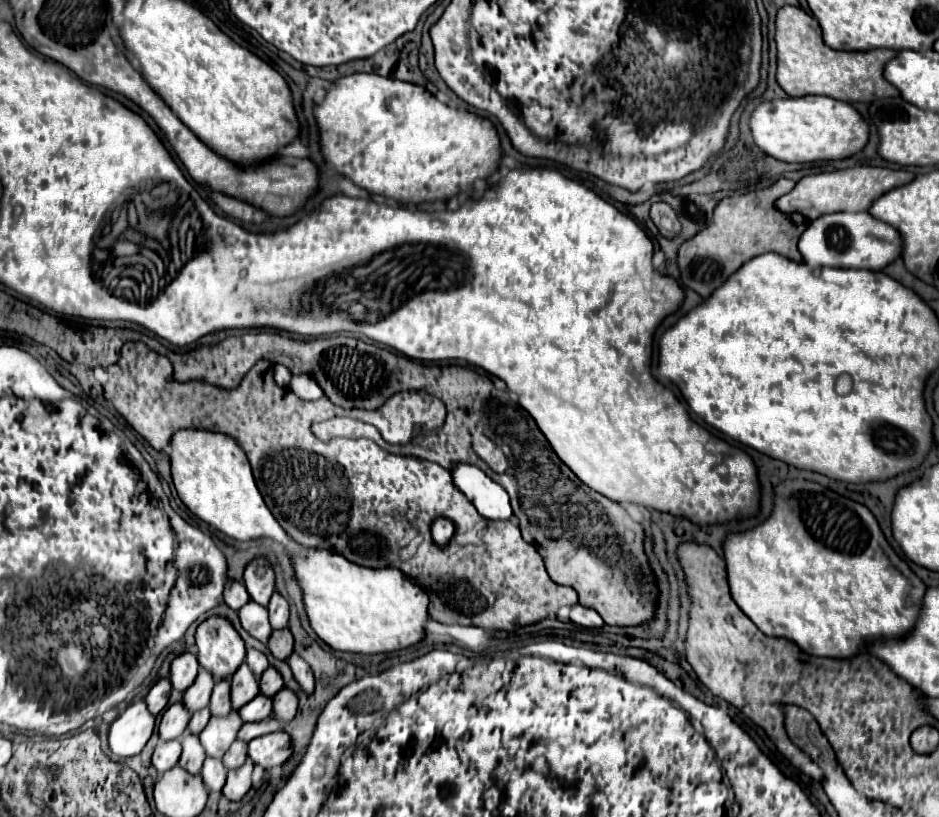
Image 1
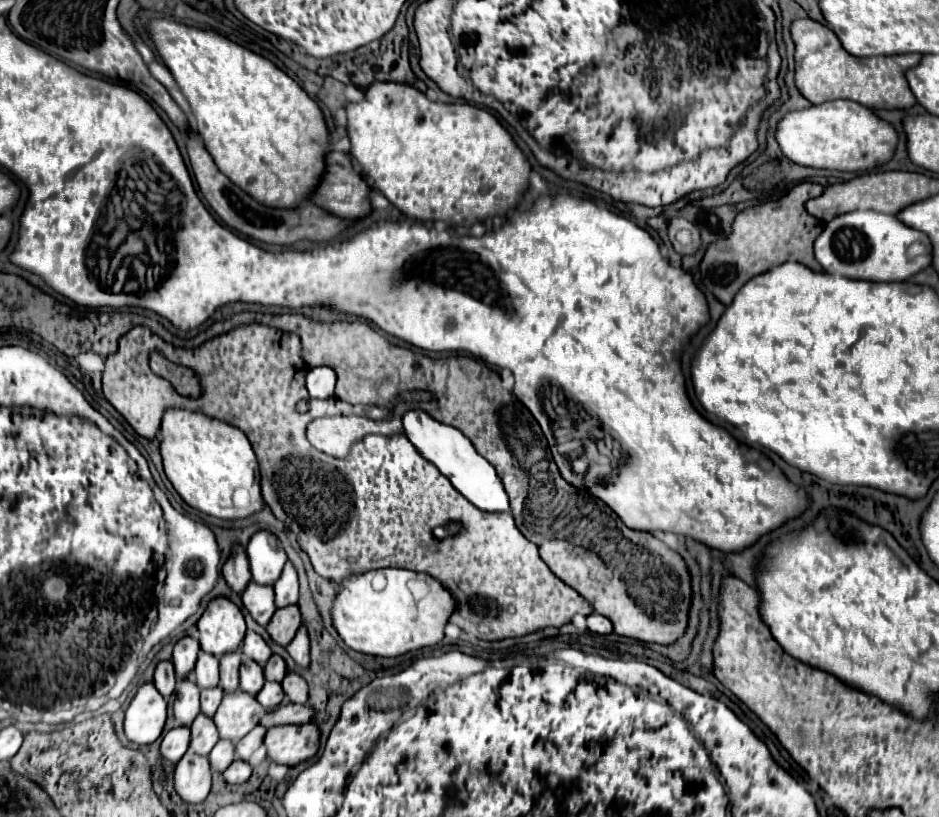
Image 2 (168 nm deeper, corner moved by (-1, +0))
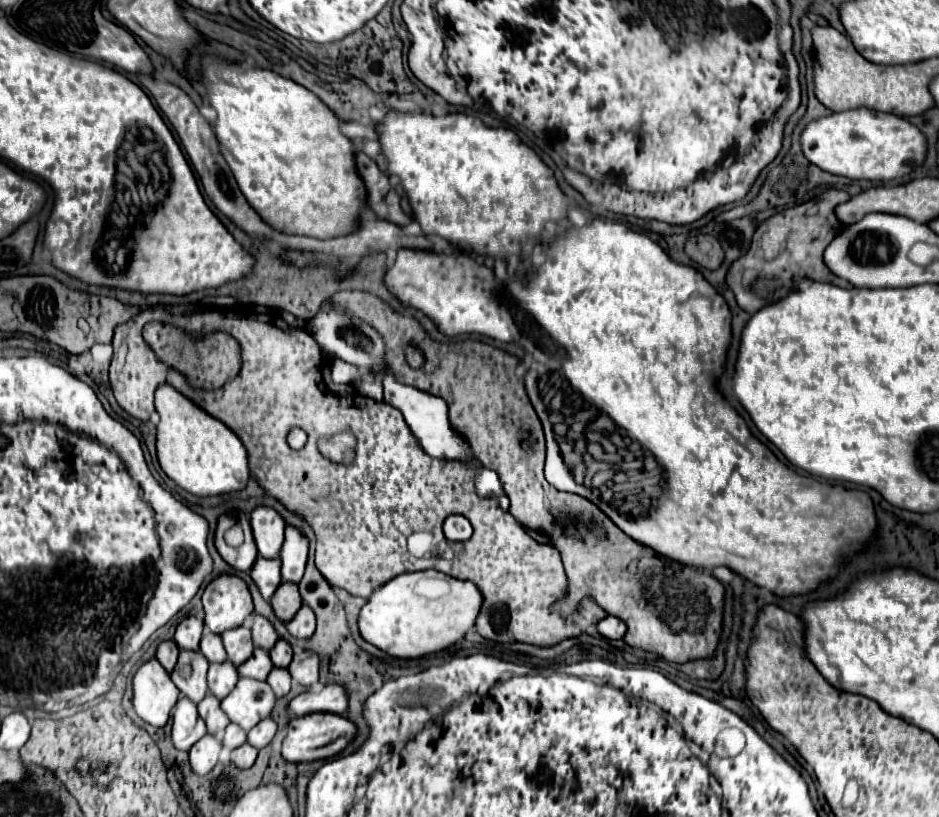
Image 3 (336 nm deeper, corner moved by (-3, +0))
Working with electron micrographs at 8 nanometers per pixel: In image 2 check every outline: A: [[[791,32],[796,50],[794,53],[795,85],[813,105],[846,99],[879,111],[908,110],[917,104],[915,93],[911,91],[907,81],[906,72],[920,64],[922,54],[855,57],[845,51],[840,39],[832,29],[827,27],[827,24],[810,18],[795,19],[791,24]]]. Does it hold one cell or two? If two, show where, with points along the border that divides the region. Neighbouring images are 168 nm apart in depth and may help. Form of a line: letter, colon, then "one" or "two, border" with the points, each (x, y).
A: one

